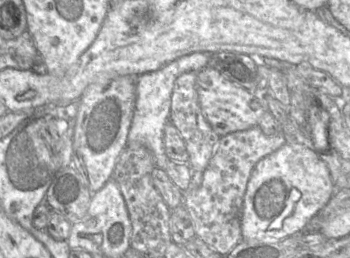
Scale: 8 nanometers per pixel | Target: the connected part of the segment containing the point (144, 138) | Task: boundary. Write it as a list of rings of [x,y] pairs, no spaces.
[[[193,52],[179,57],[158,70],[134,76],[136,78],[136,104],[135,111],[128,132],[128,143],[138,143],[145,146],[153,154],[155,165],[160,169],[165,169],[169,158],[164,147],[164,127],[170,120],[171,93],[178,76],[185,72],[203,69],[208,66],[208,61],[212,53]]]

